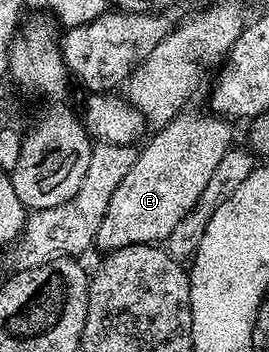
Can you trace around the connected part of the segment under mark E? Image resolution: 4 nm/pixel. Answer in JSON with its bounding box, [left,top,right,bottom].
[94,112,235,252]

